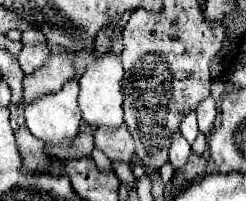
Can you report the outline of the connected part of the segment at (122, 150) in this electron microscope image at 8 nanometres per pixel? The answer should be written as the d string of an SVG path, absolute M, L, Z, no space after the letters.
M125 124L119 130L97 128L93 132L93 138L95 138L95 148L99 148L111 162L127 162L127 164L131 162L135 154L135 144Z

